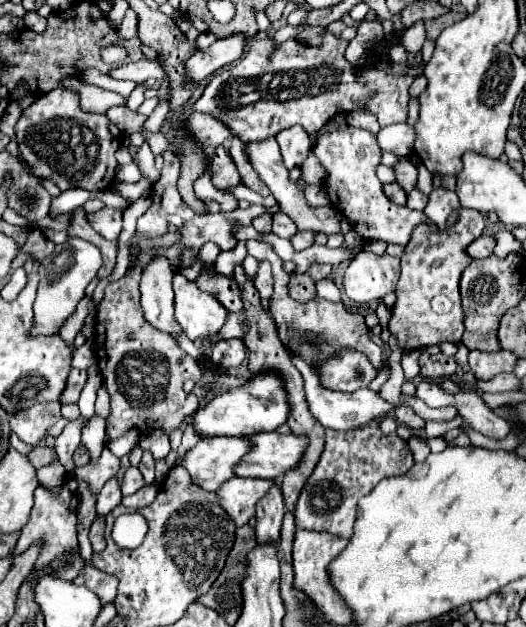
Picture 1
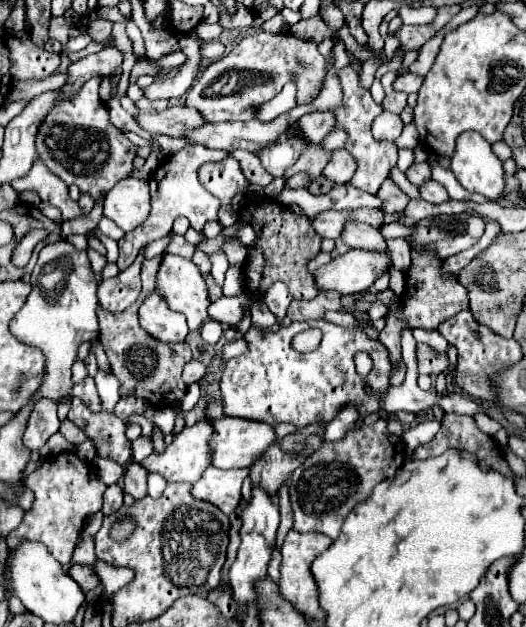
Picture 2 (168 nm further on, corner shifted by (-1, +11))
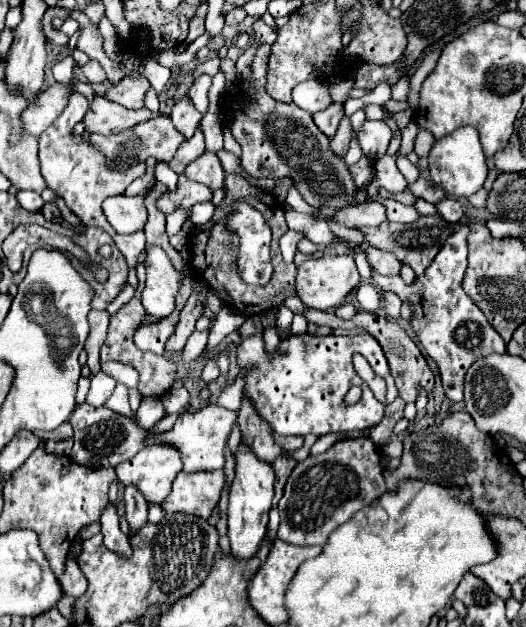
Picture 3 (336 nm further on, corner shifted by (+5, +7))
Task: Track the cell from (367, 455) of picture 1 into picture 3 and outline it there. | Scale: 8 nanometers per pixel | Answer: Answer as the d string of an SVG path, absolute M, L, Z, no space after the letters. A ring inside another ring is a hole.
M361 436L361 438L347 438L341 442L335 442L327 452L305 458L291 472L283 488L283 498L279 500L279 506L277 506L281 514L277 538L295 546L315 546L315 544L325 546L329 534L337 526L345 524L357 510L363 510L365 506L373 504L383 492L385 492L383 468L379 466L379 450L373 444L373 440L367 436Z

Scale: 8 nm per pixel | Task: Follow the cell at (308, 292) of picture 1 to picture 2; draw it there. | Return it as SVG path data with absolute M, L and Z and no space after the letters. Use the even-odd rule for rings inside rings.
M257 198L251 202L253 206L253 228L257 232L257 240L247 248L245 262L245 284L251 294L263 294L273 282L285 282L295 300L311 300L317 296L317 286L313 274L309 274L307 264L321 252L321 236L311 232L309 220L305 216L297 216L287 210L285 204Z

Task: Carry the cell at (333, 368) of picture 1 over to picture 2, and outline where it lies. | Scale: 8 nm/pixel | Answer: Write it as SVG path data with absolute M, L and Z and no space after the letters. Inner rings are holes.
M325 320L293 322L279 328L275 334L263 334L261 328L251 328L245 334L245 340L249 342L249 350L237 358L231 358L221 376L221 402L225 416L267 422L271 426L279 422L307 426L321 420L327 424L341 410L341 406L349 402L357 404L361 416L379 412L377 396L369 396L363 390L365 384L373 386L373 392L389 386L391 362L379 340L369 340L359 330L343 328ZM309 328L321 328L323 340L317 350L301 354L291 348L291 340ZM359 350L365 350L373 358L373 370L365 378L355 372L353 364L353 356Z

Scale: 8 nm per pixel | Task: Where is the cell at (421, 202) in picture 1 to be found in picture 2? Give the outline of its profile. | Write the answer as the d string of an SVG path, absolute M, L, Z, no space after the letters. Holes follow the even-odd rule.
M429 180L429 182L425 182L423 186L419 186L419 194L421 194L423 200L429 200L429 202L433 202L433 204L439 204L439 202L443 202L443 200L449 200L447 190L445 190L443 184L439 184L437 180Z

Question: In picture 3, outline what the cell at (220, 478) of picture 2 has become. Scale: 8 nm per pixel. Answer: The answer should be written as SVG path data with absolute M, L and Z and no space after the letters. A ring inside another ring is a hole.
M223 470L213 472L179 472L173 480L171 494L163 500L165 514L183 512L199 518L209 518L219 502L221 488L225 486Z

